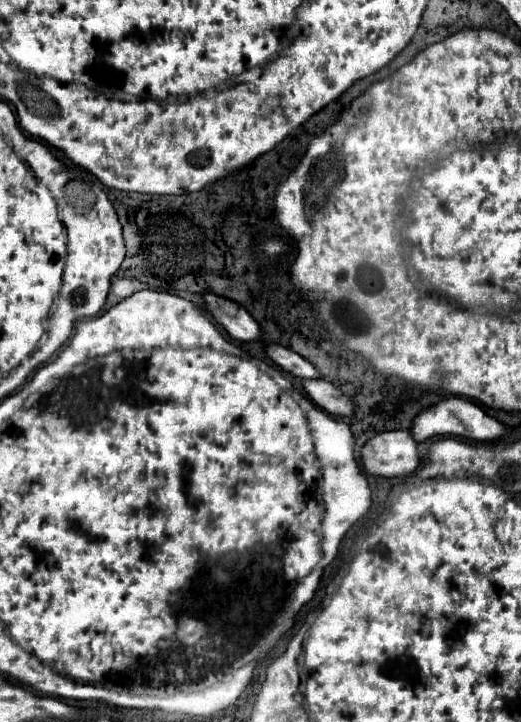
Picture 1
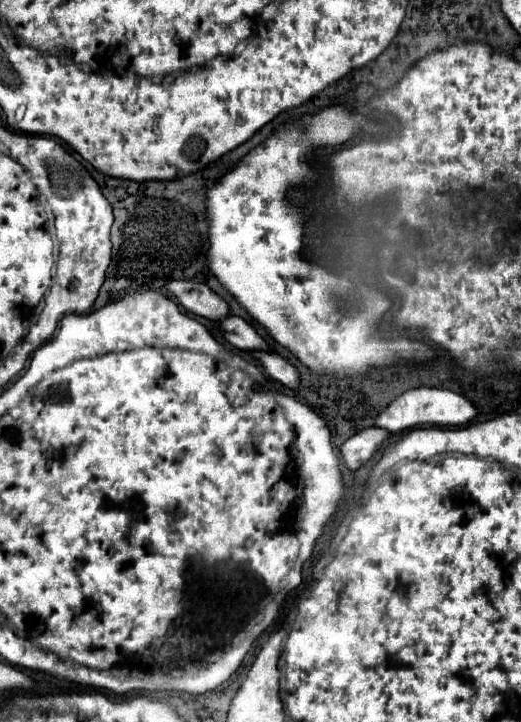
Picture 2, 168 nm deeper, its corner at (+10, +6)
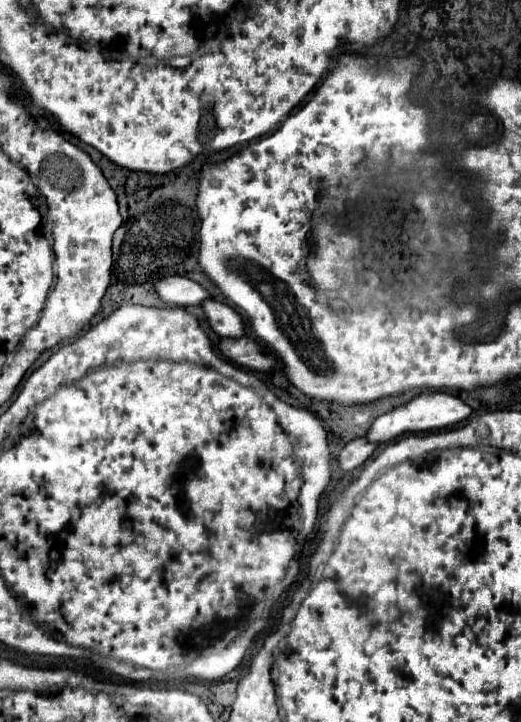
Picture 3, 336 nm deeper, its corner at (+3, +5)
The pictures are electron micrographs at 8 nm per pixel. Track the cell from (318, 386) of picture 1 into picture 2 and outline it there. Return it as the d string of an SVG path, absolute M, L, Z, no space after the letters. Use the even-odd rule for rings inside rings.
M253 351L251 353L259 363L261 367L267 371L267 375L291 389L295 389L299 385L299 375L297 375L297 369L287 363L281 355L277 353L267 353L267 351Z

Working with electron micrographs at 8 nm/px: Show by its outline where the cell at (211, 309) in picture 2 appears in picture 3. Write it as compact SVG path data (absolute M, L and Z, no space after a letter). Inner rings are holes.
M168 276L156 284L156 292L160 298L168 304L176 306L200 306L204 300L212 298L206 288L202 288L198 282L182 276Z

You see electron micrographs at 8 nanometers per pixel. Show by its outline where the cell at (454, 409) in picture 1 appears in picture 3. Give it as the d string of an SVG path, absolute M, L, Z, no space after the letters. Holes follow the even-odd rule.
M422 392L420 396L412 398L410 402L378 416L368 432L368 440L370 442L388 442L394 440L398 436L402 436L404 432L426 432L426 430L440 430L440 428L450 428L456 426L460 422L464 422L470 416L470 406L466 406L458 396L448 394L448 392Z

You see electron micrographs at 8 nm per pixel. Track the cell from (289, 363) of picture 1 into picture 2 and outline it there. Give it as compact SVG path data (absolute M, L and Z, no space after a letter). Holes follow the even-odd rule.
M229 315L221 319L221 329L223 329L223 337L241 351L263 351L263 349L269 351L267 341L245 319L237 315Z

